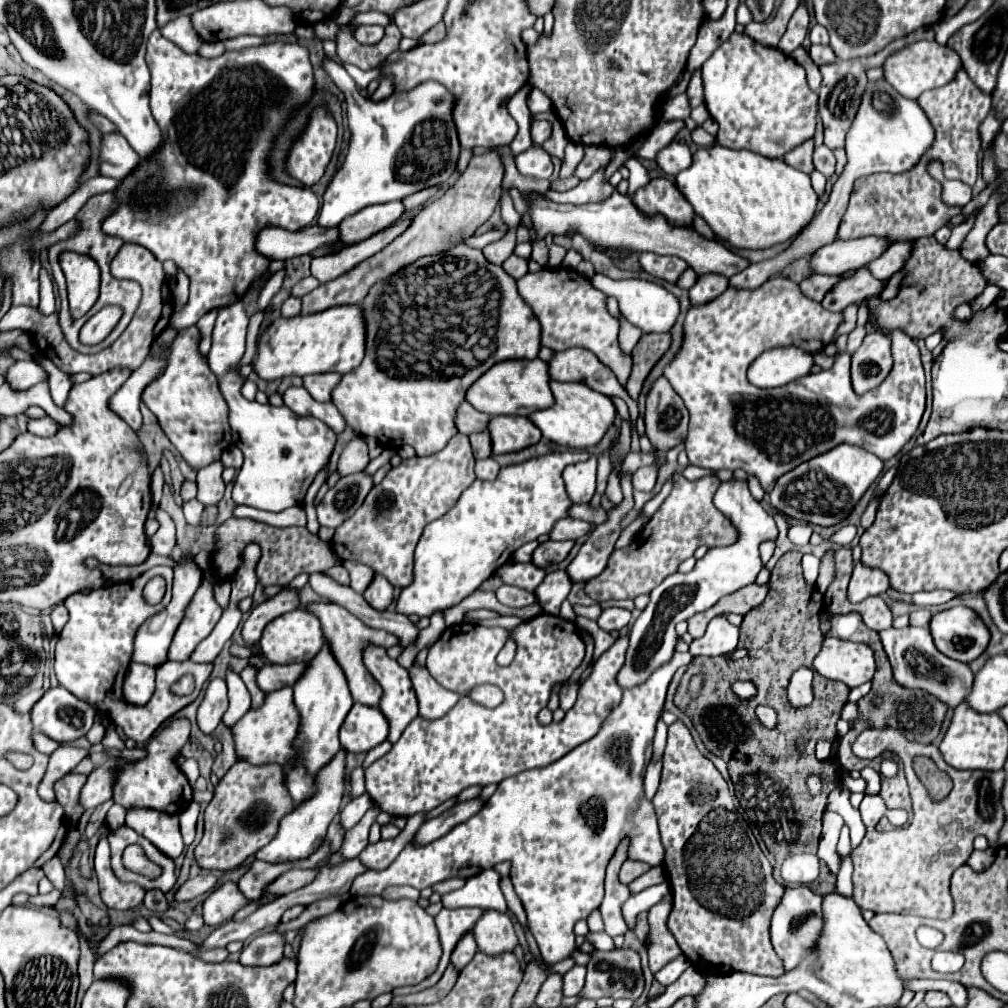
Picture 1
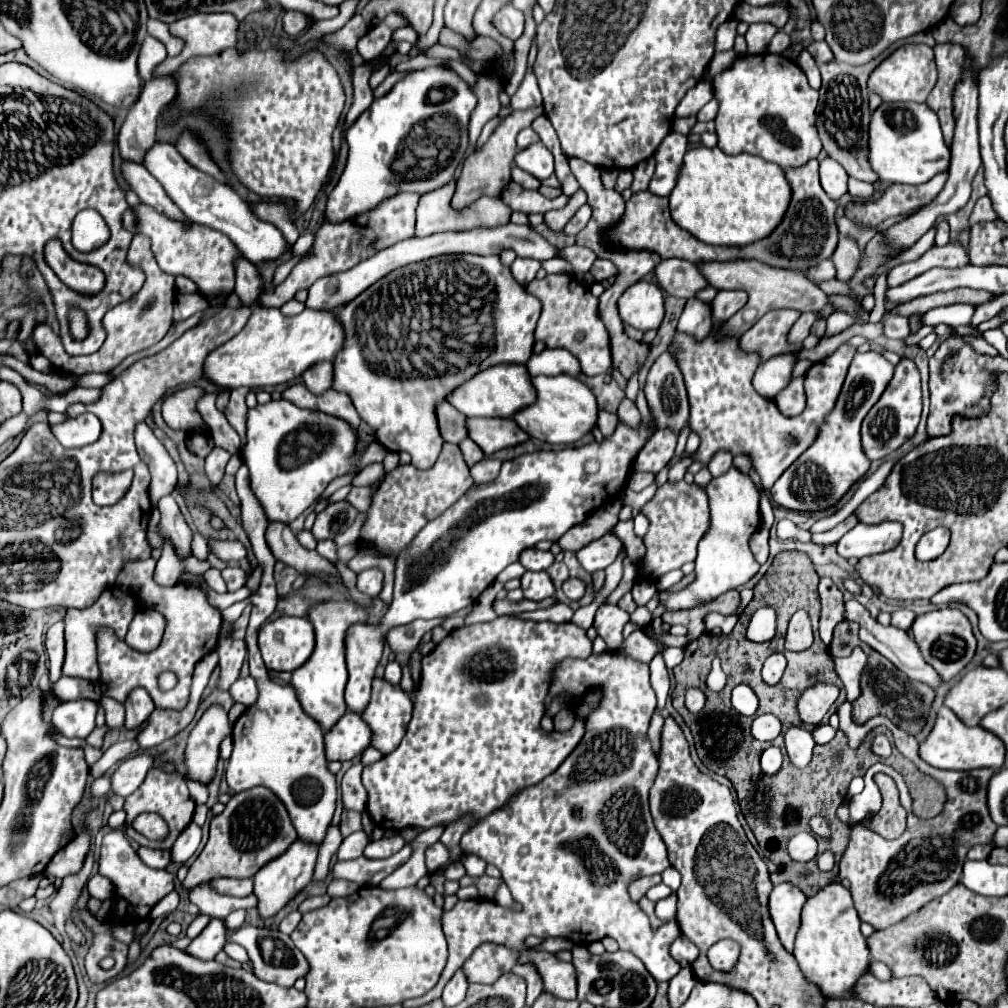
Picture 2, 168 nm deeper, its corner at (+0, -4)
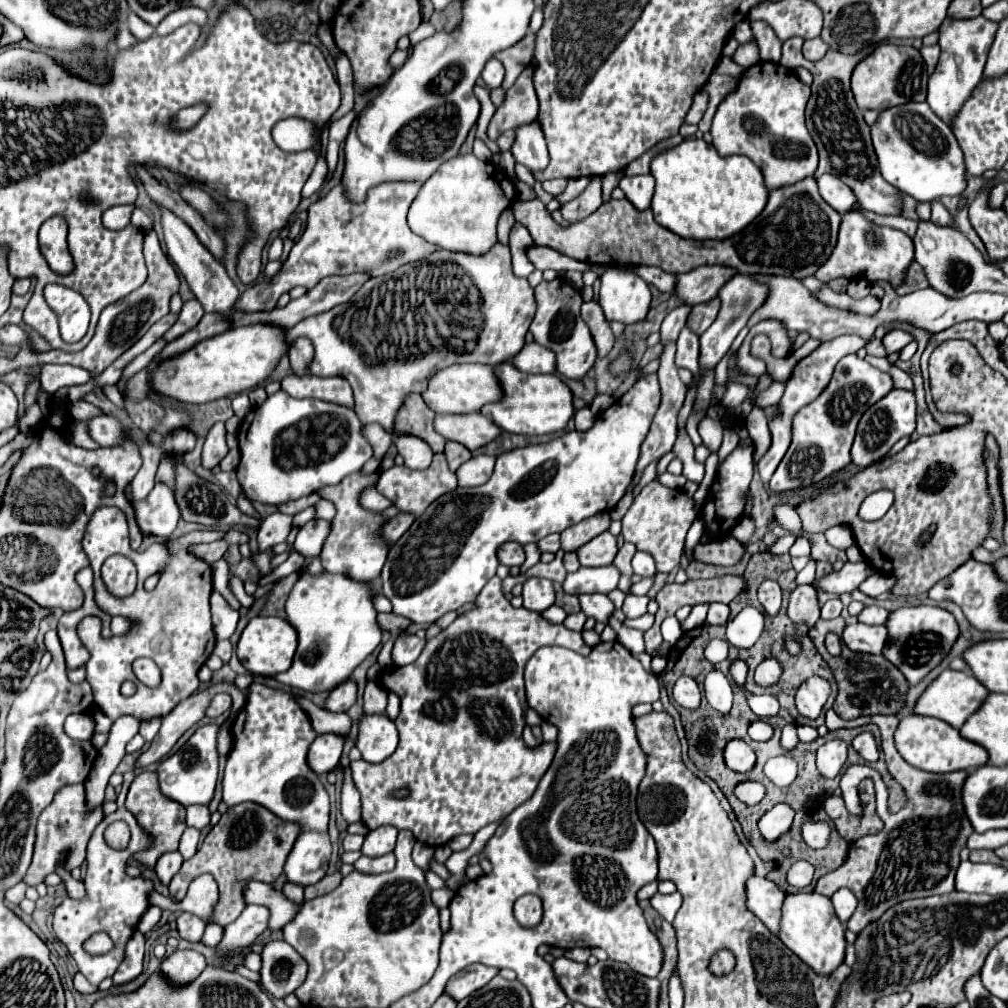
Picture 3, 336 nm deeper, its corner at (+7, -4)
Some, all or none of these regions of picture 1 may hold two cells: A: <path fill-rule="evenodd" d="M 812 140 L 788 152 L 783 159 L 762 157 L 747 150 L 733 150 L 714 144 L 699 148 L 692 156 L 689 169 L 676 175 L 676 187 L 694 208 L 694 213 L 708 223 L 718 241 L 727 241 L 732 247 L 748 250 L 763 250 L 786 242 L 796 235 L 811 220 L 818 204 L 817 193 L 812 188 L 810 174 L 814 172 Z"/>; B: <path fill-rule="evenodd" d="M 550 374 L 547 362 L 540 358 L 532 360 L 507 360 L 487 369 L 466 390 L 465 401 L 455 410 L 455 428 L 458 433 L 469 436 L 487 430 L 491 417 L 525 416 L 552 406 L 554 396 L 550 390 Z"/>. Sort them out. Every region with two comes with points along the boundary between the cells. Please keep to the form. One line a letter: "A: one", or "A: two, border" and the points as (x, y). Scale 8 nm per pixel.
A: two, border (782, 160), (791, 167), (802, 170), (809, 176)
B: two, border (465, 399), (481, 412), (488, 413), (491, 416)

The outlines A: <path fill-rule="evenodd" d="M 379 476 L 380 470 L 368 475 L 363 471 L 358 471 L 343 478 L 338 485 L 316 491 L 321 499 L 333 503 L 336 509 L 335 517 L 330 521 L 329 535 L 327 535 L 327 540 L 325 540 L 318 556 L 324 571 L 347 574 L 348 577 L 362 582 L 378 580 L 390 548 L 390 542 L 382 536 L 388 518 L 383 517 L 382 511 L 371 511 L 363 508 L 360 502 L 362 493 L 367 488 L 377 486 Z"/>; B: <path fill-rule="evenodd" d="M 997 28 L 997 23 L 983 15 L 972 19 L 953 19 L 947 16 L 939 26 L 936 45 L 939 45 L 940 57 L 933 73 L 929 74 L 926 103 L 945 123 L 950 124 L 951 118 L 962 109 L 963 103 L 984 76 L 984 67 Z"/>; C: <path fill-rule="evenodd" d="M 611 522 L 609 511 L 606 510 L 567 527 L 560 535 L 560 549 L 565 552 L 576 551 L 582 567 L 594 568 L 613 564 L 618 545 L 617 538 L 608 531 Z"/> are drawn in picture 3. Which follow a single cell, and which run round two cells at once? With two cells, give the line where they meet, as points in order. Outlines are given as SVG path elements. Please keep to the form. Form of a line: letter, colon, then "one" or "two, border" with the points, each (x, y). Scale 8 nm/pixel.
A: one
B: one
C: two, border (607, 531), (605, 530), (585, 542), (576, 552)

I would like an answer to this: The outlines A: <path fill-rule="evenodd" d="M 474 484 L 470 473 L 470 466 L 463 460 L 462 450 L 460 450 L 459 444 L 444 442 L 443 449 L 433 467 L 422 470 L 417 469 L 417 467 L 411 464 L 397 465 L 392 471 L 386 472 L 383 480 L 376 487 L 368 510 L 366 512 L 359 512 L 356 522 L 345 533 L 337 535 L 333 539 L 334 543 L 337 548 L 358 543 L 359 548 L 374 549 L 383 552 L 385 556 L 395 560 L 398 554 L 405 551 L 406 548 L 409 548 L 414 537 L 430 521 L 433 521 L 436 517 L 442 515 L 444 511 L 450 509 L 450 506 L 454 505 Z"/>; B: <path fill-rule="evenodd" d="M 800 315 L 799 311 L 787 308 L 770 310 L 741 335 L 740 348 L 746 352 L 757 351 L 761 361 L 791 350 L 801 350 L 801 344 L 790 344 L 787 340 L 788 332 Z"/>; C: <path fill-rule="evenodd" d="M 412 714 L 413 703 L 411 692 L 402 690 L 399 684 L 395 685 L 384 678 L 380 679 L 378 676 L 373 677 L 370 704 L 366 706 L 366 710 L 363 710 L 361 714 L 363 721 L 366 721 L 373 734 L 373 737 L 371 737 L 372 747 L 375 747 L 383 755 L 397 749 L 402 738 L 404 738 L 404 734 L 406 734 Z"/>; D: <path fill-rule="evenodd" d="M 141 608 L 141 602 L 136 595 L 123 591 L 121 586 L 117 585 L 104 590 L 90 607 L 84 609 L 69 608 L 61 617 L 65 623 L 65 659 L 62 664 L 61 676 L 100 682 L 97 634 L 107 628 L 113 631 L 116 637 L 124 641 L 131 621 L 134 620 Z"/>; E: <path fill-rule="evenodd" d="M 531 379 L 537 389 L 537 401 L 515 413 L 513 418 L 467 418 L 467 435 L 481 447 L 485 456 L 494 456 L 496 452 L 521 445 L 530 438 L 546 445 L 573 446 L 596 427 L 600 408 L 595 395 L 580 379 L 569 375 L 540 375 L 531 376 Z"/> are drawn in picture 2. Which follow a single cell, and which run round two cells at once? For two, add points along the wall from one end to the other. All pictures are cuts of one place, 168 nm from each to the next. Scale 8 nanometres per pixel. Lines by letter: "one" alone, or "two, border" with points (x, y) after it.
A: two, border (365, 512), (356, 539), (358, 542)
B: one
C: one
D: one
E: two, border (513, 418), (521, 428), (530, 437)

